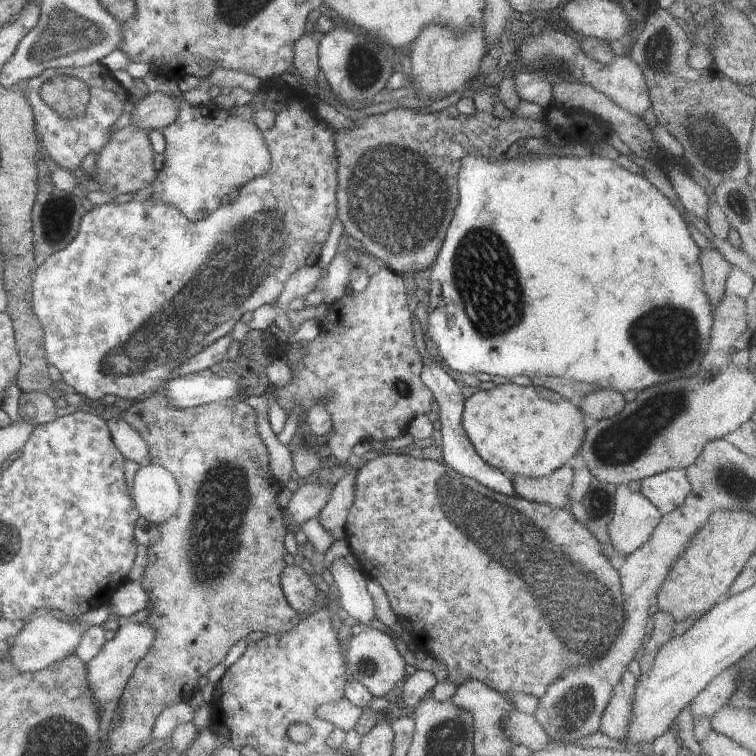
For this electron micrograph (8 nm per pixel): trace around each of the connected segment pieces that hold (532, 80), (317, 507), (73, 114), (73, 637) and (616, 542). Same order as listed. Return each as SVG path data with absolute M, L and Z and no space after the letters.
M518 70L517 77L513 80L520 100L532 102L542 106L545 112L554 106L553 87L549 82L542 80L540 75L530 71Z
M328 481L299 486L296 492L293 492L284 518L290 518L297 526L310 518L316 518L330 500L334 486L335 484Z
M58 75L39 88L40 100L63 119L83 117L89 103L89 88L76 77Z
M39 613L34 615L26 628L19 632L14 645L10 646L7 659L20 672L32 671L33 668L47 667L53 662L59 661L62 657L74 654L74 650L80 640L82 633L89 628L80 629L70 621L64 621L58 614Z
M620 485L615 492L615 510L607 533L613 550L631 555L644 546L661 519L661 512L640 491Z

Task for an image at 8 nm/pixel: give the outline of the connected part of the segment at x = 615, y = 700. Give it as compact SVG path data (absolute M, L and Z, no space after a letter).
M626 669L616 688L612 689L610 700L601 714L599 728L599 731L608 738L625 739L637 682L634 674Z

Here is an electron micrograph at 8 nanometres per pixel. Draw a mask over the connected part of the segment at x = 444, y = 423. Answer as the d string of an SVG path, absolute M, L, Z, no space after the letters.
M436 357L432 359L430 364L421 366L422 382L432 391L439 406L441 450L446 464L457 473L476 480L486 488L509 497L516 496L511 476L485 463L470 442L461 421L466 400L461 394L463 385L453 380L449 375Z

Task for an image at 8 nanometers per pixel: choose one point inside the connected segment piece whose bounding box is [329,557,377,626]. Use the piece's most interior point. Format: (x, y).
(355, 599)

